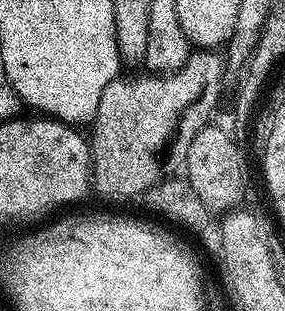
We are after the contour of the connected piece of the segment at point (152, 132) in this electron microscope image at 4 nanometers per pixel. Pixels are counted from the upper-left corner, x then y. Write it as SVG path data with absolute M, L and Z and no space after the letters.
M213 52L190 53L187 64L173 74L164 76L145 76L149 78L125 78L118 76L107 88L103 88L103 96L99 99L99 108L91 119L93 138L91 134L91 186L105 198L133 198L144 195L156 183L158 170L158 155L169 137L177 114L186 103L197 97L197 92L205 84L207 76L215 76L213 68L223 68L220 57Z

